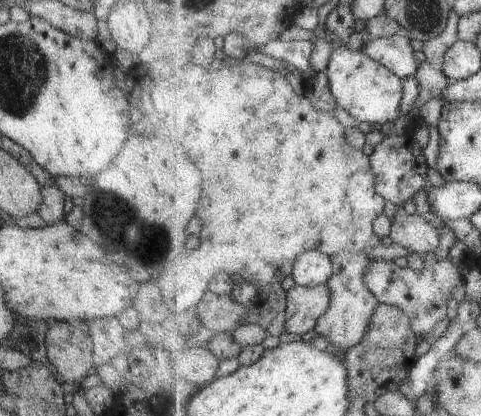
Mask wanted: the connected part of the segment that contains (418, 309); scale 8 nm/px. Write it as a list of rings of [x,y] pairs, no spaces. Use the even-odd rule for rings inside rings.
[[[427,252],[424,257],[424,266],[419,272],[409,267],[403,268],[395,260],[377,259],[365,274],[365,282],[379,302],[397,306],[403,312],[407,312],[411,320],[411,328],[417,336],[426,336],[437,326],[437,322],[446,317],[447,300],[453,298],[458,300],[465,283],[465,277],[461,272],[464,266],[459,269],[448,258],[441,260],[437,258],[434,252]]]

